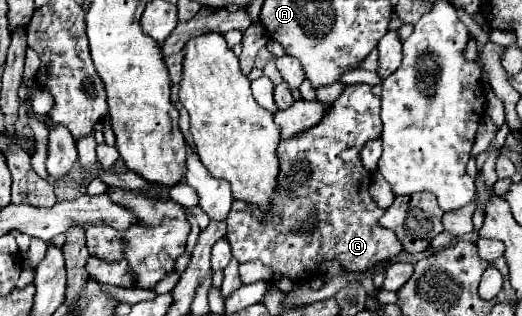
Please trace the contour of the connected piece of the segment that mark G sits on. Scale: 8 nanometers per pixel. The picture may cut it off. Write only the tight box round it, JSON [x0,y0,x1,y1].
[227,84,403,282]

